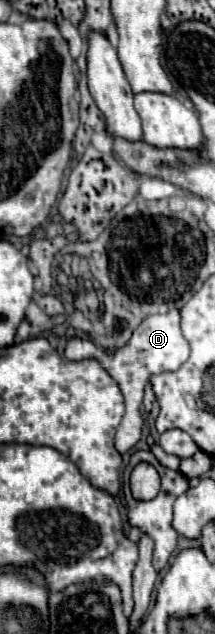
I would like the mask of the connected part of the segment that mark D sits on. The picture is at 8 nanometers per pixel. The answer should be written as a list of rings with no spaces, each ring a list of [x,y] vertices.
[[[170,309],[164,315],[152,315],[146,317],[144,323],[132,333],[130,341],[126,347],[118,351],[102,351],[102,347],[94,345],[90,339],[70,339],[64,351],[66,359],[70,361],[84,361],[84,359],[96,359],[108,373],[110,377],[118,383],[122,395],[124,395],[124,405],[126,413],[122,417],[122,423],[116,431],[116,449],[120,453],[130,451],[138,439],[140,439],[140,429],[142,429],[142,415],[140,415],[140,403],[144,397],[144,385],[148,383],[148,377],[154,373],[162,371],[176,371],[182,363],[186,363],[190,355],[190,347],[180,331],[180,311]]]

